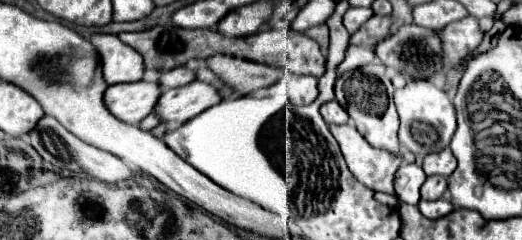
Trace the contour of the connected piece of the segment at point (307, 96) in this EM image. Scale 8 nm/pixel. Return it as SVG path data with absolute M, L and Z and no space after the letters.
M286 73L276 85L268 87L272 91L284 91L284 97L292 105L308 105L318 97L318 79L312 75L290 75Z

